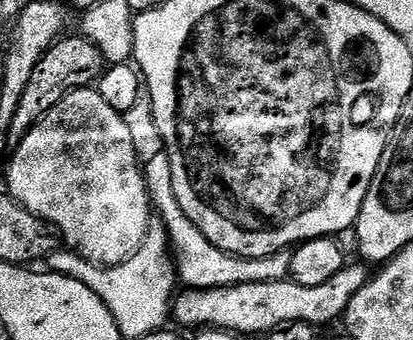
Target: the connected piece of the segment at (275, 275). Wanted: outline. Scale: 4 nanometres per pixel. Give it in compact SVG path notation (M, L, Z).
M164 149L145 160L144 174L146 177L146 192L150 194L150 206L160 218L161 226L166 228L166 235L170 238L170 249L174 253L174 268L178 271L178 281L183 288L195 291L196 289L216 289L217 287L231 287L244 285L256 281L280 281L290 279L292 269L293 250L277 251L268 257L249 259L239 255L229 255L221 251L180 209L180 201L176 201L176 188L172 186L172 161L168 161L168 153Z

